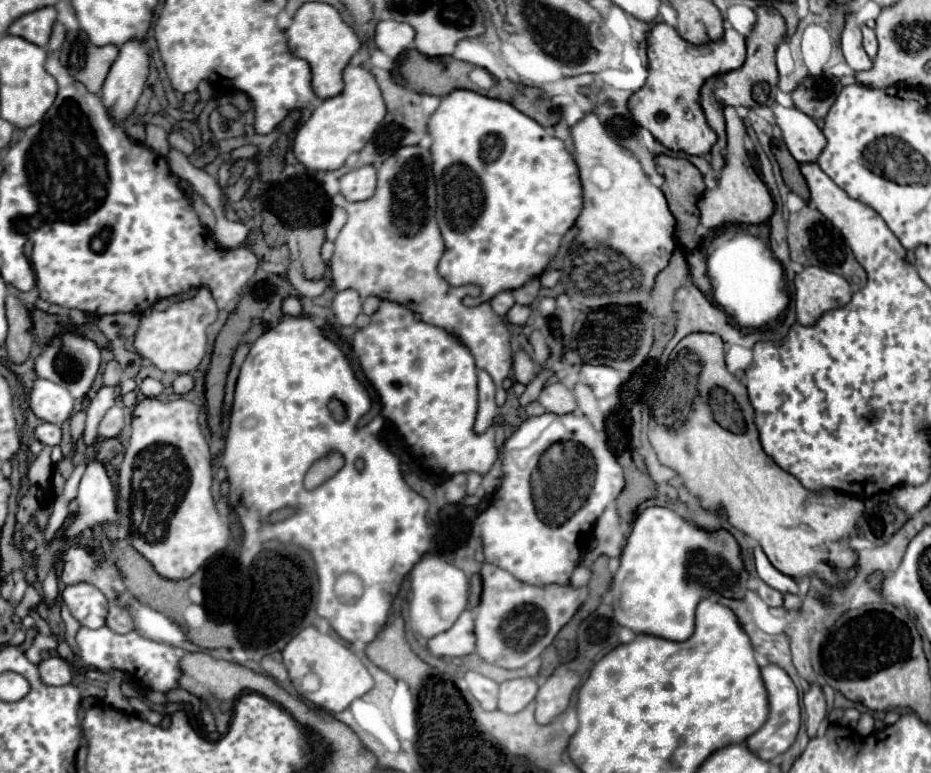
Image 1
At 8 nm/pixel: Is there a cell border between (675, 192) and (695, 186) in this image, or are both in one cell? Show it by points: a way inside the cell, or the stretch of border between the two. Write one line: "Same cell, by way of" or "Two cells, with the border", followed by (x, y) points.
Same cell, by way of (685, 192)

